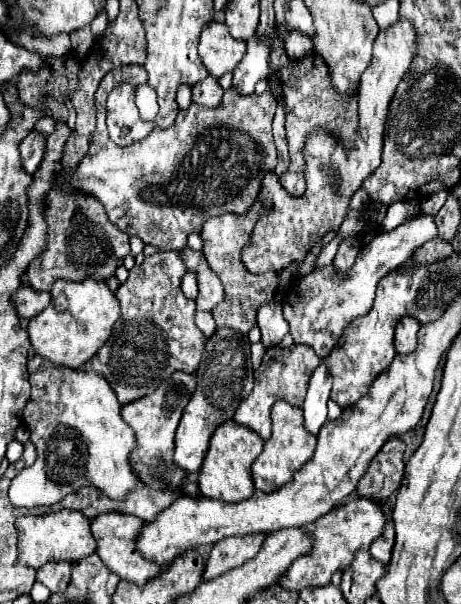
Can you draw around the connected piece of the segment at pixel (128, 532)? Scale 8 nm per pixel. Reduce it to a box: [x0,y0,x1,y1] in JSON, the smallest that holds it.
[90,511,164,585]

